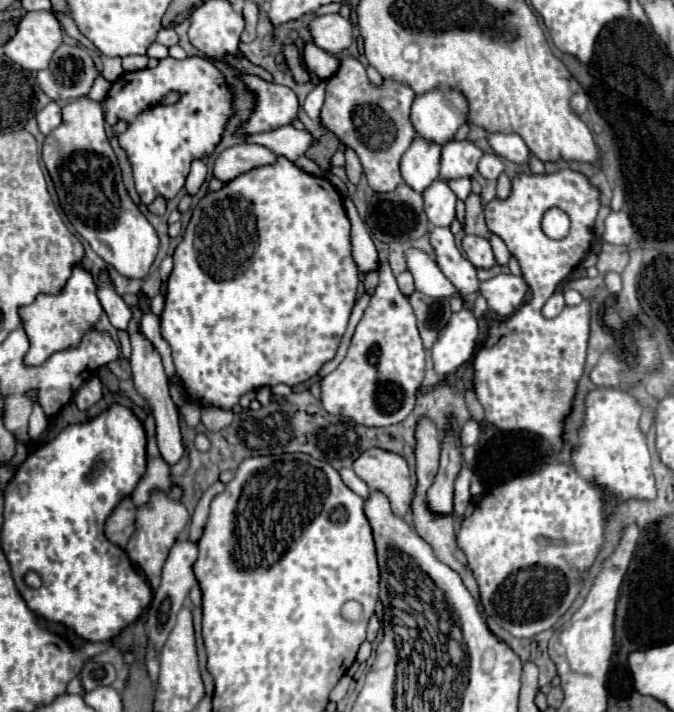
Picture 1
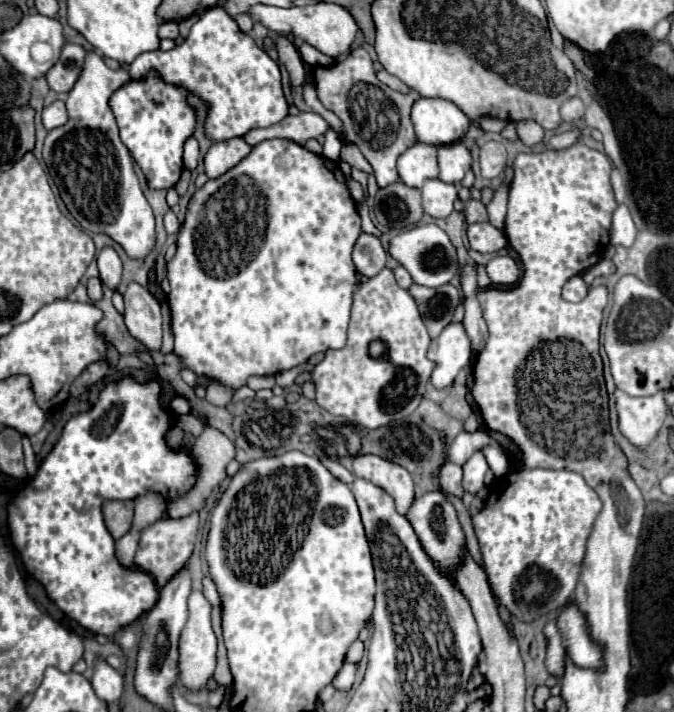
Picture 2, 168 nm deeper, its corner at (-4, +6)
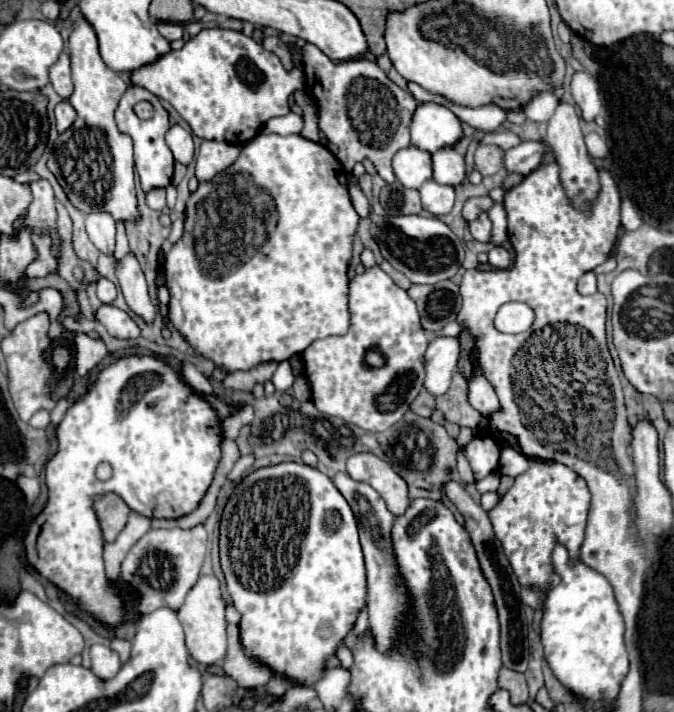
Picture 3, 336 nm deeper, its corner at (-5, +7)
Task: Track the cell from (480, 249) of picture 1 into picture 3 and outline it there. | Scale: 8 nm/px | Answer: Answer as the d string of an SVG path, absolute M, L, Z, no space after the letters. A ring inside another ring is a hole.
M481 214L475 222L471 222L469 230L471 230L471 234L473 234L473 238L477 242L483 242L483 244L491 242L491 230L493 230L493 226L491 226L487 214Z

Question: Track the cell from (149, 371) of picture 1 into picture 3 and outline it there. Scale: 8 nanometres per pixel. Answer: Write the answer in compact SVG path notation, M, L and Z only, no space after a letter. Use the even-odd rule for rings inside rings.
M127 254L121 262L117 262L117 278L119 278L121 292L125 296L129 310L137 314L145 324L151 326L157 312L149 298L145 276L133 254Z

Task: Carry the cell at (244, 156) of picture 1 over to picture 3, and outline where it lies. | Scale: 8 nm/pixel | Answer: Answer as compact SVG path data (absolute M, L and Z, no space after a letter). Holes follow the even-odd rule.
M205 140L197 154L197 168L195 176L199 182L211 180L215 174L229 168L241 152L241 146L229 144L229 142L211 142Z

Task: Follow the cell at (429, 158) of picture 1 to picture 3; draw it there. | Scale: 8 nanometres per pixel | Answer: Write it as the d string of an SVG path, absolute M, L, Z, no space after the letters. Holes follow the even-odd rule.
M415 146L399 150L393 158L393 170L403 186L421 188L421 184L431 178L431 154Z

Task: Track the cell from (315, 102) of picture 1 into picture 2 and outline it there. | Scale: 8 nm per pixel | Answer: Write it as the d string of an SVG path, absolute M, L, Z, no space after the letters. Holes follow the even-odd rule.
M332 129L326 133L326 141L324 141L324 151L322 155L332 159L332 161L340 161L340 147L342 147L342 139L338 133L334 133Z

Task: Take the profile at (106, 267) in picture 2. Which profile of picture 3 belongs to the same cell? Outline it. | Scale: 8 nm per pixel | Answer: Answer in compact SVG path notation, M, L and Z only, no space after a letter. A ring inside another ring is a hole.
M107 212L89 214L85 220L85 226L97 250L111 256L115 252L115 220Z

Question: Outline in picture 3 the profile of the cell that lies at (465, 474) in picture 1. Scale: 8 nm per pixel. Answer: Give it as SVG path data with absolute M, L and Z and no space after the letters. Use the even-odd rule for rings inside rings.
M475 436L465 446L465 450L467 450L467 458L477 482L483 480L487 474L491 474L499 464L499 446L491 438Z

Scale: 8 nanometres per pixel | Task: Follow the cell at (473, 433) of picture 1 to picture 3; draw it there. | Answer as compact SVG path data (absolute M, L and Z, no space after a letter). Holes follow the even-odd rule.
M463 448L457 452L457 472L459 472L459 478L463 482L475 482L473 474L471 474L471 466L469 466L469 462L465 458L465 450Z

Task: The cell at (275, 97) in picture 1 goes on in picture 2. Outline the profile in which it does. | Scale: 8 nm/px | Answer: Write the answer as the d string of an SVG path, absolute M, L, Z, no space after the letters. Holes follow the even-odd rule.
M222 7L206 9L182 45L170 51L158 49L142 53L128 65L128 73L136 81L146 79L152 71L156 71L164 83L186 89L206 103L208 115L204 119L204 133L210 141L244 137L250 129L270 127L288 115L278 63L270 59L250 35L242 33Z

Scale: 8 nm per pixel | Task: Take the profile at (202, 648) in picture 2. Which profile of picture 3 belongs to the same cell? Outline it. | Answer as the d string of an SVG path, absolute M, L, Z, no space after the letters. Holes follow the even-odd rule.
M201 576L199 582L189 590L189 594L179 610L179 618L181 618L183 630L185 630L187 650L189 650L191 658L203 666L211 666L211 664L221 662L225 658L225 650L227 650L225 600L223 600L219 588L221 586L215 576Z

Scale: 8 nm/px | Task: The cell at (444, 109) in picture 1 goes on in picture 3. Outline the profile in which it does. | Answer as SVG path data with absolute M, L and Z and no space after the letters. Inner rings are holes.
M423 102L417 106L411 122L411 144L435 152L439 148L453 148L463 136L457 114L437 102Z

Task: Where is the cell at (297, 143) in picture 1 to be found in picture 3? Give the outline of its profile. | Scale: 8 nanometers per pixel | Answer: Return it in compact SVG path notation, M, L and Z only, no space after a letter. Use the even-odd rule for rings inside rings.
M305 44L303 62L307 76L305 90L319 108L319 130L327 136L329 142L339 146L339 162L343 164L345 172L351 172L355 162L369 158L375 164L379 176L387 184L393 184L395 174L391 168L391 158L395 152L411 144L409 126L417 108L415 98L391 82L385 72L367 58L331 62L317 46Z

